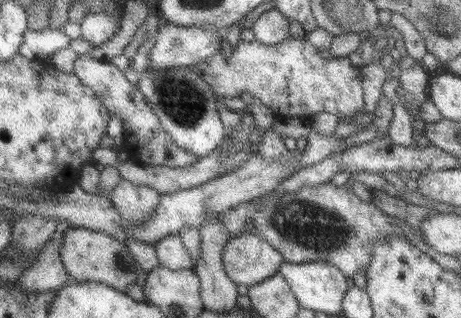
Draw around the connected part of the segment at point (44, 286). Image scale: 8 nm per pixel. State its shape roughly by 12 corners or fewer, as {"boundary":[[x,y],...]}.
{"boundary":[[60,220],[38,261],[23,271],[18,287],[48,293],[71,280],[61,245],[71,225]]}

